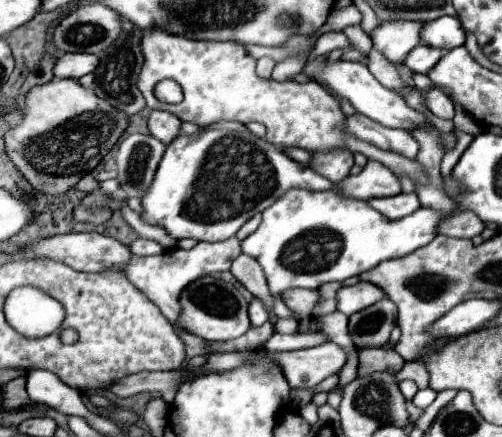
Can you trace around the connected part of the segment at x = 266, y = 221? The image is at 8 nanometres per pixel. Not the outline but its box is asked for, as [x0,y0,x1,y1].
[242,189,448,321]

